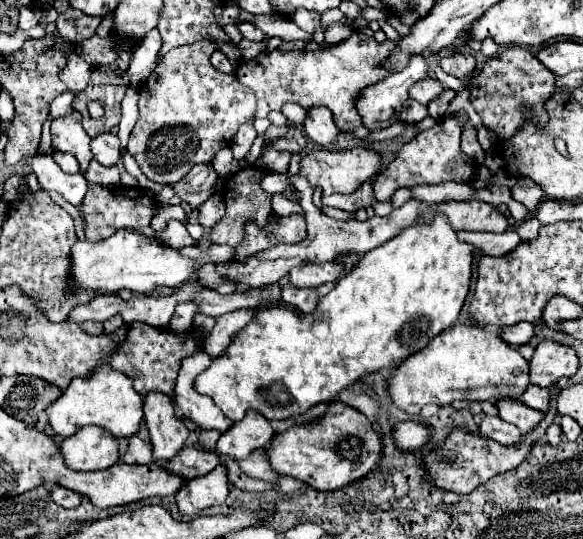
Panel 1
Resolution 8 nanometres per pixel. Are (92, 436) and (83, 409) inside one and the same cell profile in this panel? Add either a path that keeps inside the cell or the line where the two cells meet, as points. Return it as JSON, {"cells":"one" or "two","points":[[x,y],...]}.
{"cells":"two","points":[[60,441],[73,437],[80,429],[88,425],[107,429],[118,438]]}

